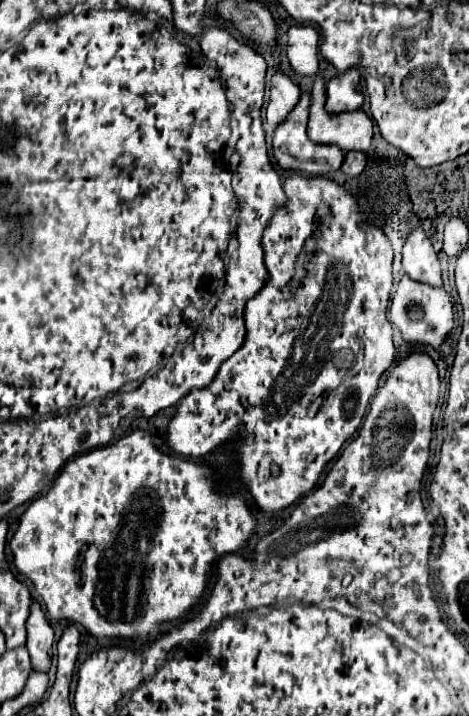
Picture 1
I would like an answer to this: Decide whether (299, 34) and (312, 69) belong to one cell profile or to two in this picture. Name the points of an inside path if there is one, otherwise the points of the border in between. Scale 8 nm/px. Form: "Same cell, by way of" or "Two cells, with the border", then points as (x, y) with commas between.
Same cell, by way of (305, 55)

